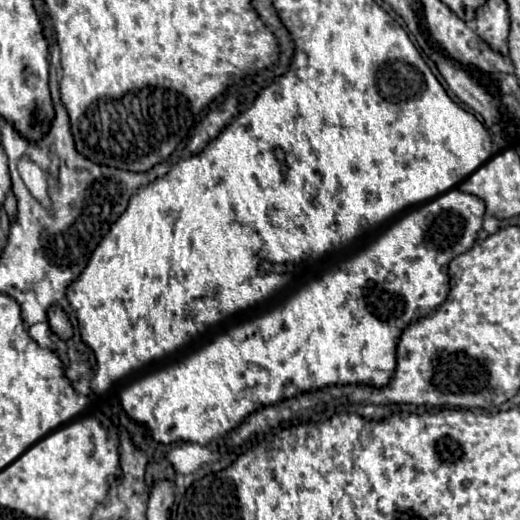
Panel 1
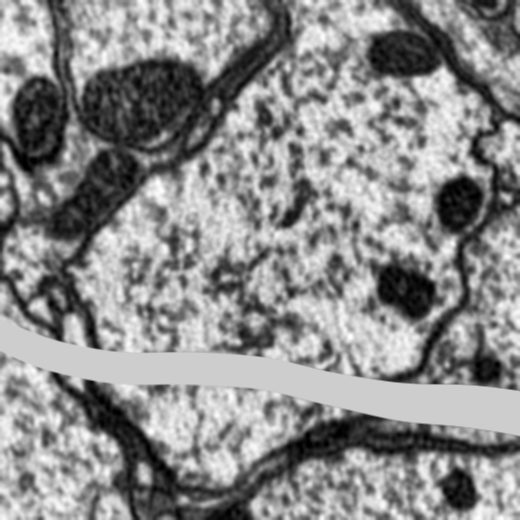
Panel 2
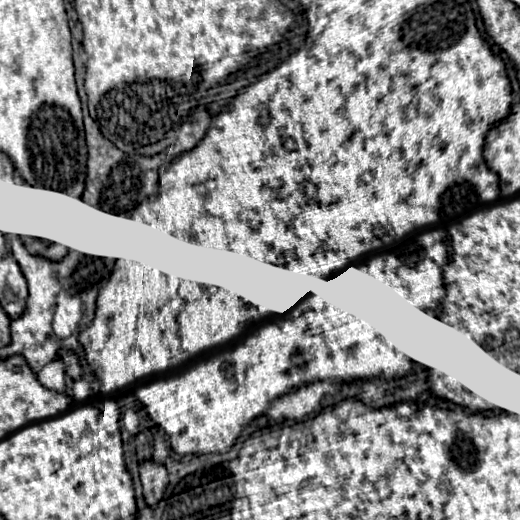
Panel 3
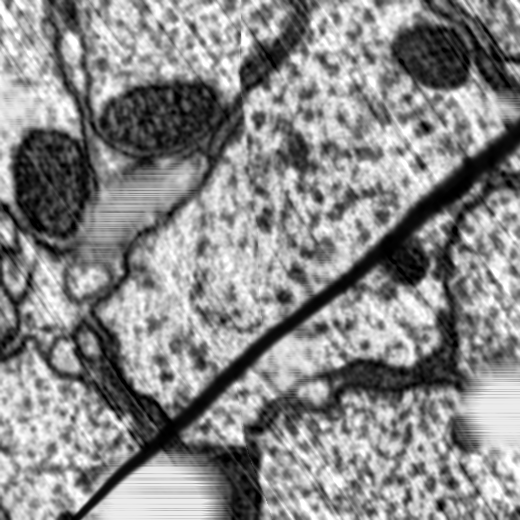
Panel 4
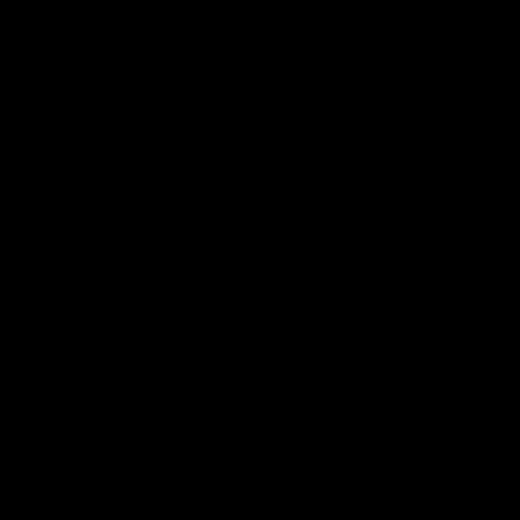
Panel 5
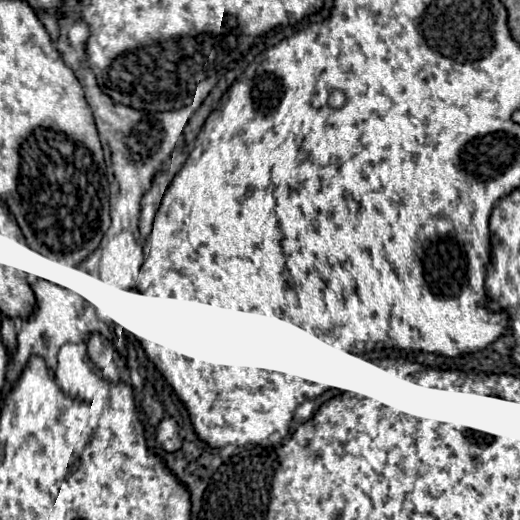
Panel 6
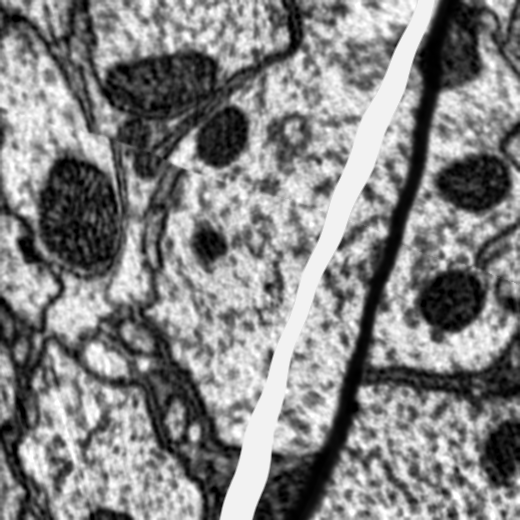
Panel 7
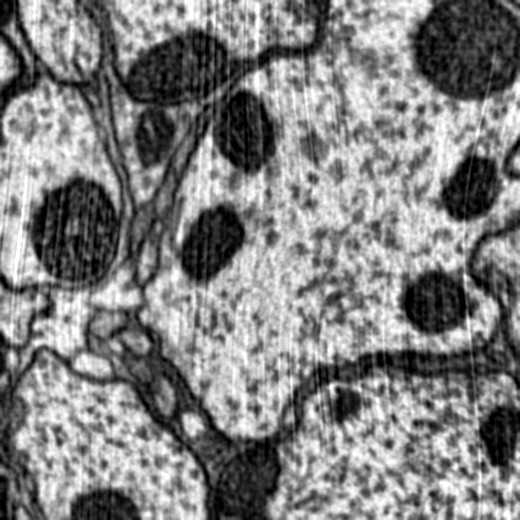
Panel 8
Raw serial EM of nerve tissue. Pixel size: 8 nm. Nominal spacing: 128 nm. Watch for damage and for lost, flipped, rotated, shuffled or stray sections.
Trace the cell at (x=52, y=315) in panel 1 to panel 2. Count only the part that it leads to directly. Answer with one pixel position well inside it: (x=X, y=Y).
(x=58, y=294)

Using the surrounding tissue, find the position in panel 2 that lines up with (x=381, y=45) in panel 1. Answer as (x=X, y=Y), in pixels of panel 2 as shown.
(x=372, y=23)

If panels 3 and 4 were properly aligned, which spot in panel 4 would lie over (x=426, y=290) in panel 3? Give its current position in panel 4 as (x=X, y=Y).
(x=421, y=316)

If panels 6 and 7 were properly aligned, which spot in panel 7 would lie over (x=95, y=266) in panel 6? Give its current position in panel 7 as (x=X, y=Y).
(x=104, y=269)

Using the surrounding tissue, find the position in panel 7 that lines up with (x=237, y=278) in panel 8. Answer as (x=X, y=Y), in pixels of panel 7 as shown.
(x=247, y=284)

